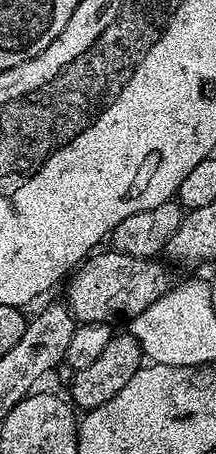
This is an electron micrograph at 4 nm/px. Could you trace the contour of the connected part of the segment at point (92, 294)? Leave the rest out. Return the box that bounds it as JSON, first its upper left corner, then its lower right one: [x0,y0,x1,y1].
[64,250,171,325]

